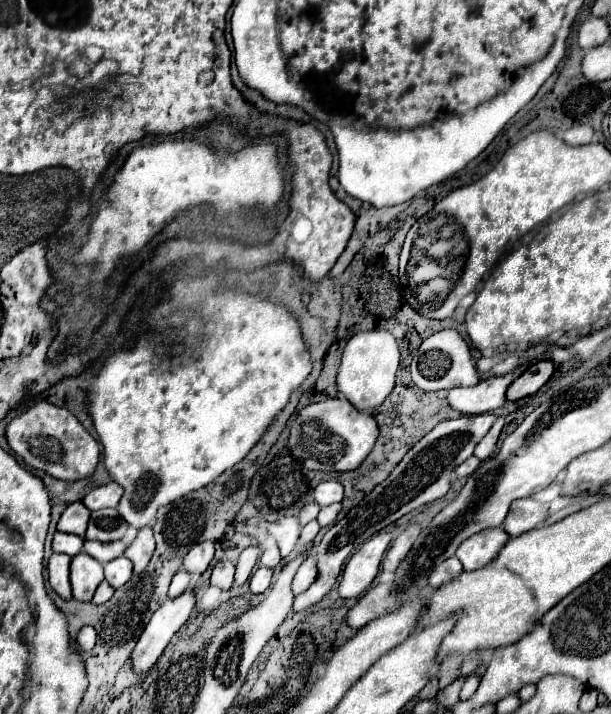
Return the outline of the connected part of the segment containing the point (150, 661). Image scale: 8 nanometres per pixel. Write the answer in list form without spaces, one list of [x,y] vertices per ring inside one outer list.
[[[188,587],[180,597],[166,599],[156,609],[144,633],[140,635],[136,649],[132,651],[134,671],[146,673],[158,661],[166,645],[170,643],[172,635],[188,621],[190,613],[194,611],[194,605],[196,605],[196,593],[194,587]]]

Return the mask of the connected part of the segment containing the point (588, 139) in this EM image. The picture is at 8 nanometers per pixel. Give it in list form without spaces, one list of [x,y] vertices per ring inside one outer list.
[[[590,125],[572,127],[564,133],[564,141],[568,145],[586,145],[586,143],[592,143],[592,139],[594,139],[594,129]]]

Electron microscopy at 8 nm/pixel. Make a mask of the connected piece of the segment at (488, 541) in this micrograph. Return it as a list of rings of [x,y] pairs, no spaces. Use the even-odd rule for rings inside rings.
[[[492,527],[492,529],[484,529],[476,535],[472,535],[470,539],[466,539],[458,551],[456,557],[462,561],[466,571],[472,569],[480,569],[484,565],[488,565],[498,551],[504,547],[504,543],[510,539],[510,535],[504,531],[504,527]]]

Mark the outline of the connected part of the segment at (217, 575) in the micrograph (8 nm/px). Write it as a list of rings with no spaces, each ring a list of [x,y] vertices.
[[[220,561],[214,565],[214,571],[212,571],[212,577],[210,577],[210,583],[220,587],[220,589],[230,589],[232,583],[234,583],[234,563],[230,561]]]

